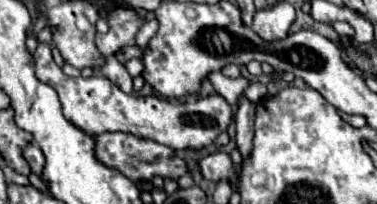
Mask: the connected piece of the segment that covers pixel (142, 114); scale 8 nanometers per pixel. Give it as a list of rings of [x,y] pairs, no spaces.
[[[48,43],[38,45],[38,49],[34,51],[34,63],[38,79],[50,83],[58,91],[66,119],[76,123],[76,127],[88,131],[90,135],[122,131],[142,139],[152,139],[172,149],[200,149],[210,145],[232,123],[232,107],[218,93],[184,103],[174,103],[162,97],[126,95],[104,75],[92,75],[90,79],[64,75],[62,69],[56,65]]]

